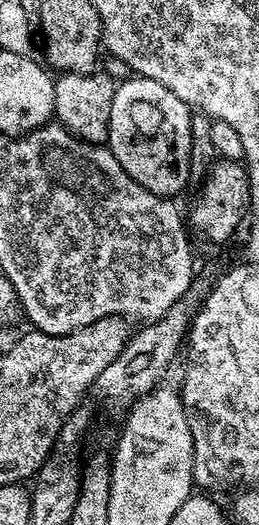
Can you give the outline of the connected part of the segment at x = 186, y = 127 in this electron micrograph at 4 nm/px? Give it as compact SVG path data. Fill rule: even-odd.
M128 76L117 85L116 95L114 96L114 104L110 104L110 128L108 129L107 147L118 160L118 164L122 164L122 168L128 175L138 184L142 184L142 188L146 188L150 192L154 192L160 198L172 198L180 194L184 190L184 185L190 182L189 170L191 168L191 118L193 111L182 100L178 100L178 96L174 96L174 92L170 92L170 88L166 88L162 84L158 84L158 80L150 80L139 76Z

